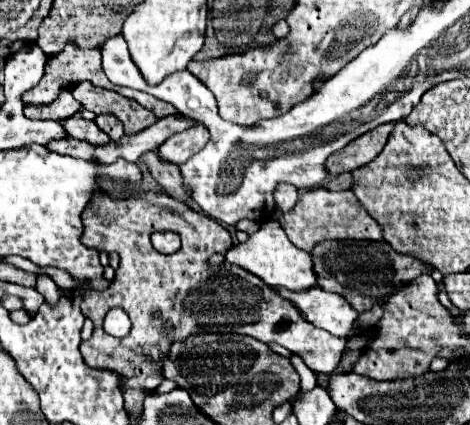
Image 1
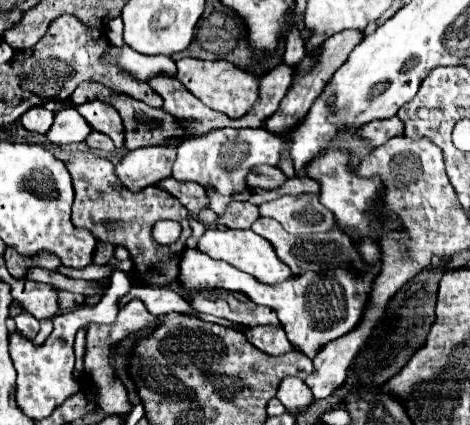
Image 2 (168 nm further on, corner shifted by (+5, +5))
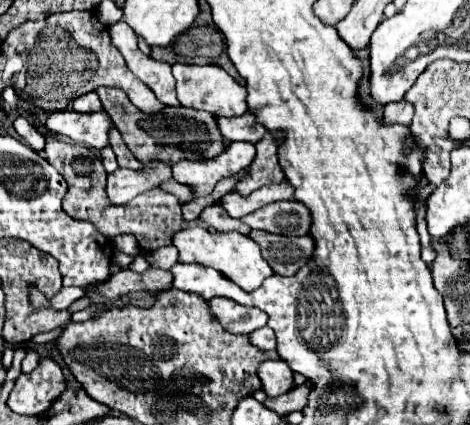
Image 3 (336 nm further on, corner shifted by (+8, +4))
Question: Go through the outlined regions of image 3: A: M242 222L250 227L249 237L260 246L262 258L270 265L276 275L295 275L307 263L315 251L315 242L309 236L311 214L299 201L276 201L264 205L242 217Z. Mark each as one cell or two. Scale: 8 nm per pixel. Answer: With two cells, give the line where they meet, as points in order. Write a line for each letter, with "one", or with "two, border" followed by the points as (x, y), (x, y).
A: two, border (251, 230), (256, 228), (287, 236), (308, 235)

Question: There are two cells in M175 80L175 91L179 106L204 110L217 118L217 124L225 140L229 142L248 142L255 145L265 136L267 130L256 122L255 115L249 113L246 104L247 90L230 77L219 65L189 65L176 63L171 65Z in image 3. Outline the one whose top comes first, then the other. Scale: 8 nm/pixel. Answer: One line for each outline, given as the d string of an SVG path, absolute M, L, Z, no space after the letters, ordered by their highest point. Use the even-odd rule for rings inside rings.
M176 63L171 65L175 80L175 91L179 106L204 110L217 117L240 117L248 112L246 104L247 90L230 77L229 73L219 65L189 65Z
M244 113L240 117L217 117L217 124L225 140L229 142L248 142L255 145L265 136L267 130L256 122L253 113Z

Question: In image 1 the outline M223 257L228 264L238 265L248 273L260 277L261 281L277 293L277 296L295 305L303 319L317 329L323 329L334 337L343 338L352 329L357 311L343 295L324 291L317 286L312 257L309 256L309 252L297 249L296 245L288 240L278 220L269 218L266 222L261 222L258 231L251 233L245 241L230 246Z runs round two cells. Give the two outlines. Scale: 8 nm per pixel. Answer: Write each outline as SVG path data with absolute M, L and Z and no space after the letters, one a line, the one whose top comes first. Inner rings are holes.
M273 218L261 222L258 231L251 233L245 241L230 246L223 257L228 264L238 265L248 273L260 277L269 287L278 286L301 292L317 286L316 273L313 272L312 257L309 256L309 252L297 249L296 245L288 240L278 220Z
M278 286L271 288L277 296L295 305L305 321L334 337L345 338L357 318L357 311L343 295L324 291L320 286L301 292Z

